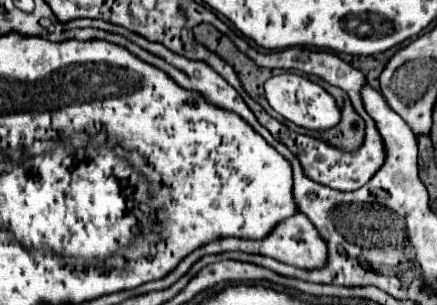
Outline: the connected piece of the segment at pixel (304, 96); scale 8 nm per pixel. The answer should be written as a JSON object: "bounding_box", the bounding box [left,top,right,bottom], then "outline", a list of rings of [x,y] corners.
{"bounding_box":[265,73,341,131],"outline":[[[281,73],[281,75],[273,75],[267,83],[265,83],[265,95],[269,105],[287,121],[303,127],[303,129],[311,129],[311,131],[327,131],[339,125],[341,121],[341,107],[337,105],[335,97],[329,95],[321,85],[309,81],[303,75],[297,73]]]}

